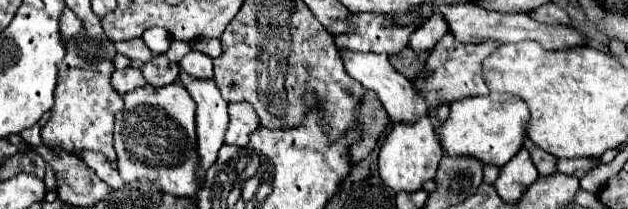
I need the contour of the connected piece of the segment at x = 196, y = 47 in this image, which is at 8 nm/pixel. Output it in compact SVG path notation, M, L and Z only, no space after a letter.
M195 39L195 41L191 41L191 47L193 47L193 51L205 53L205 55L209 55L213 59L221 53L219 39Z

